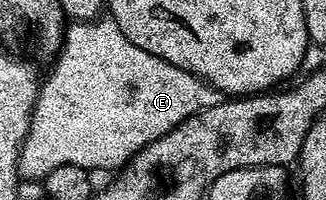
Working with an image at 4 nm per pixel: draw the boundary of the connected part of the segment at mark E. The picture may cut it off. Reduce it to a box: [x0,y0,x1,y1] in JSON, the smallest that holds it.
[16,17,222,181]

